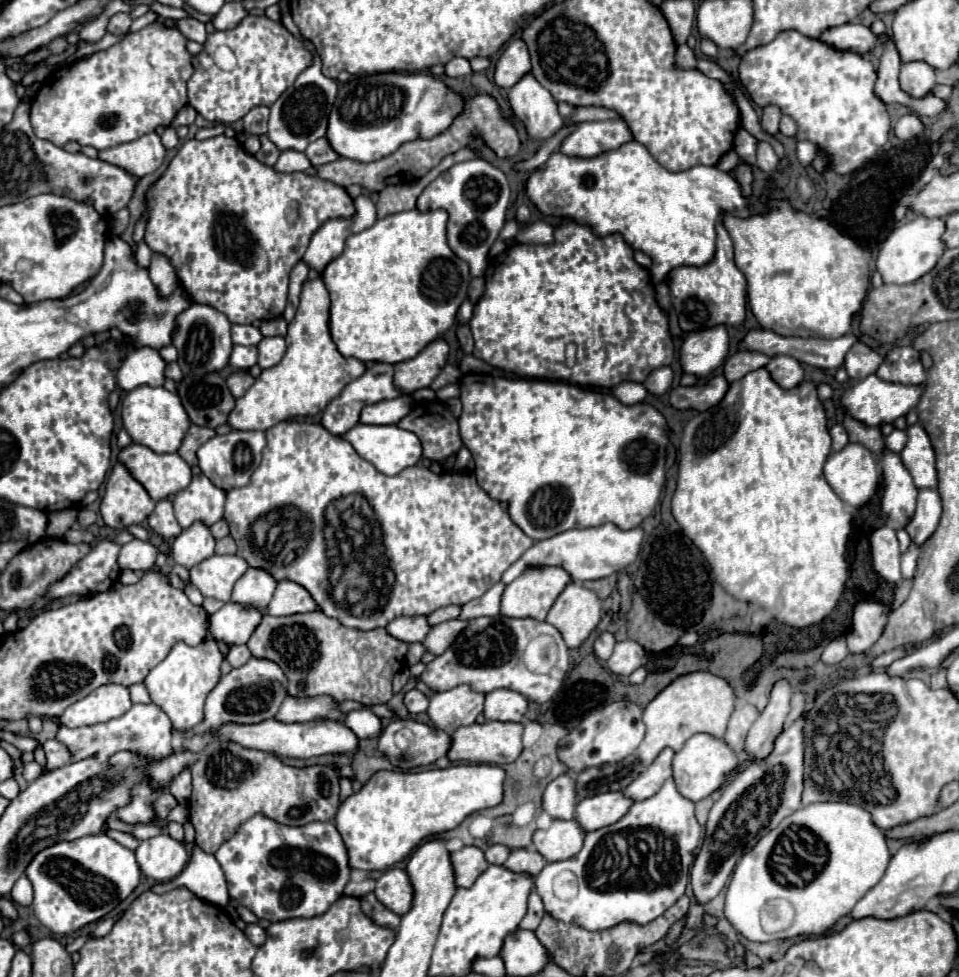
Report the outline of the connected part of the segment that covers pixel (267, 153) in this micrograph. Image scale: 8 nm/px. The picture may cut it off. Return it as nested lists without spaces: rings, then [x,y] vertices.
[[[262,136],[262,148],[260,148],[260,152],[258,152],[258,160],[260,162],[264,162],[264,164],[268,164],[268,166],[274,166],[276,164],[276,160],[278,160],[278,156],[280,156],[280,150],[268,140],[268,138],[264,138]]]

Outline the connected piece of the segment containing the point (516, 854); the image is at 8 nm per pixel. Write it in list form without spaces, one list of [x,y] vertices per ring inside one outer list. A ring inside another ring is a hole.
[[[516,848],[510,852],[508,860],[504,862],[504,866],[512,872],[528,872],[532,876],[538,876],[540,870],[546,866],[548,862],[542,858],[542,854],[538,854],[532,848]]]

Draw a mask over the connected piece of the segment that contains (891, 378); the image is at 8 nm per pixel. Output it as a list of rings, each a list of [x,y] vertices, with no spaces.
[[[894,346],[884,362],[880,364],[878,378],[886,382],[900,382],[900,384],[918,384],[926,380],[926,370],[920,362],[920,352],[912,346]]]

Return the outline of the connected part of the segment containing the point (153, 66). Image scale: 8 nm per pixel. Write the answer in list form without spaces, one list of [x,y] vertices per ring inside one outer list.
[[[154,22],[134,34],[124,36],[108,50],[96,52],[86,60],[72,62],[54,70],[36,94],[30,110],[30,122],[38,138],[50,140],[56,146],[64,146],[76,140],[82,146],[94,146],[98,150],[112,148],[124,142],[132,142],[142,134],[154,132],[158,126],[170,126],[180,108],[188,104],[186,82],[194,74],[192,54],[186,48],[188,38],[176,28],[164,28]]]

